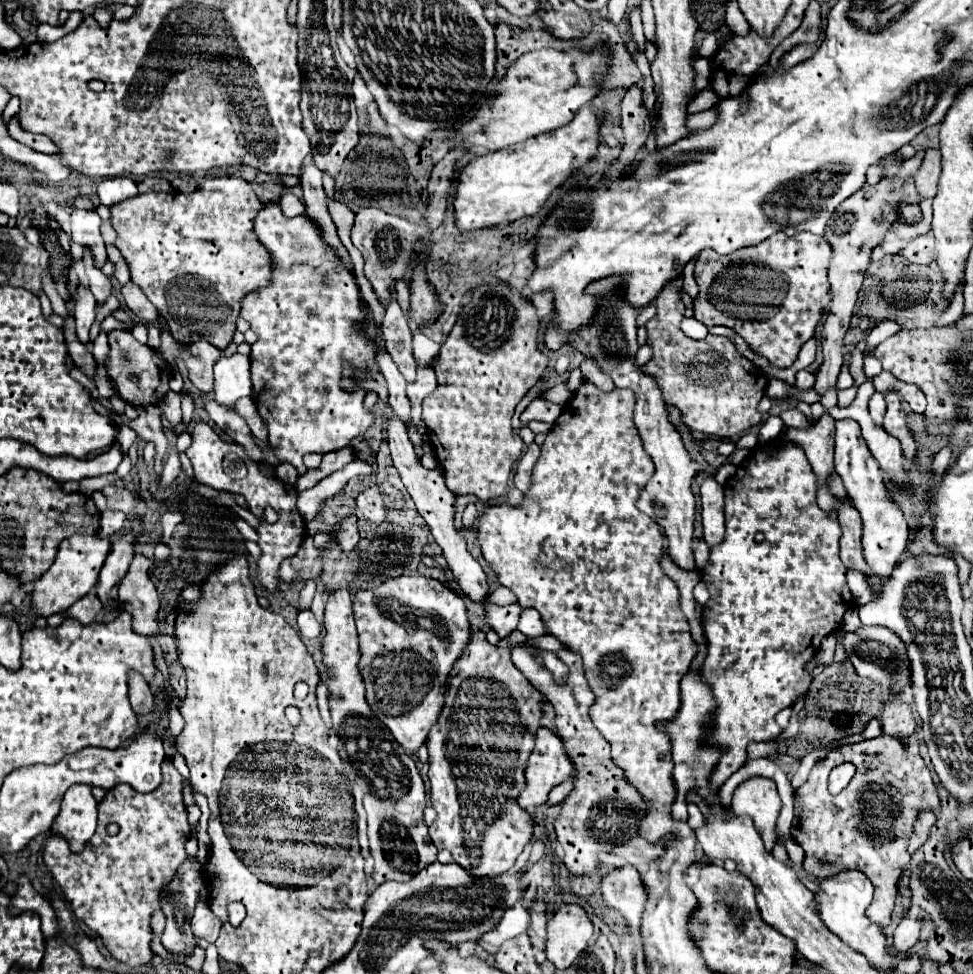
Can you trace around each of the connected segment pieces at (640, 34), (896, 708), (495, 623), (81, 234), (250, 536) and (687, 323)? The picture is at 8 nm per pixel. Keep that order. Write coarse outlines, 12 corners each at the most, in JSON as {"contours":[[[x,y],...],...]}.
{"contours":[[[640,7],[630,14],[632,36],[639,50],[644,52],[646,38],[643,31]],[[892,691],[882,711],[882,731],[904,739],[914,731],[914,715]],[[484,605],[490,627],[504,639],[518,625],[520,605]],[[74,209],[72,239],[88,245],[102,267],[106,245],[102,219],[96,209]],[[244,519],[236,521],[238,531],[248,541],[258,541],[258,531]],[[686,317],[680,327],[688,337],[700,339],[700,325],[694,317]]]}

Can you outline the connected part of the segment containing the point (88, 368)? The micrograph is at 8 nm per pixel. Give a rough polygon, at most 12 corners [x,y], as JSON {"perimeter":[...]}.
{"perimeter":[[72,315],[64,323],[70,357],[94,381],[94,355],[78,341]]}

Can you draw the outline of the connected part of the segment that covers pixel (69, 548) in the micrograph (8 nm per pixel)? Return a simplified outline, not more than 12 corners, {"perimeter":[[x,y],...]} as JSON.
{"perimeter":[[72,535],[34,583],[38,617],[90,593],[112,537]]}

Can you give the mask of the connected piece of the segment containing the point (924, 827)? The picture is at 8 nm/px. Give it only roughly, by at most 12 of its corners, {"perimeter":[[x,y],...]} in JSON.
{"perimeter":[[922,811],[910,835],[908,853],[914,855],[928,839],[936,815]]}

